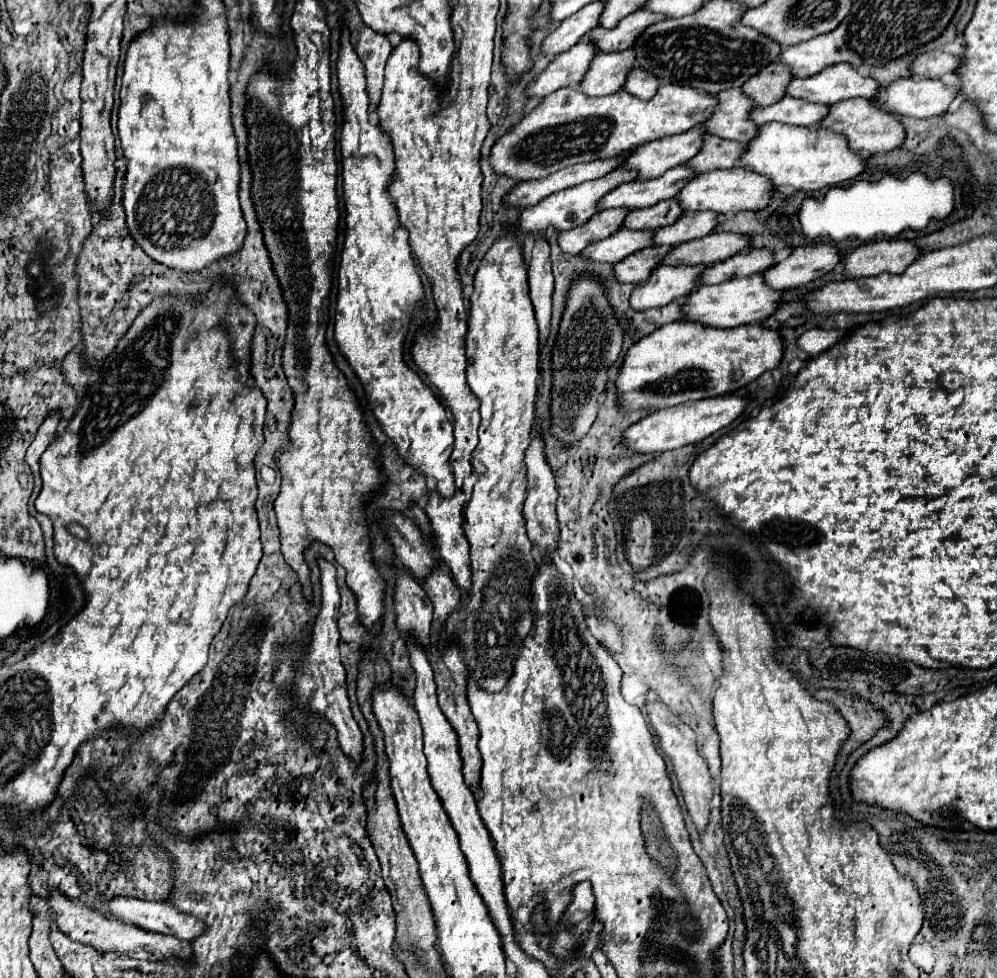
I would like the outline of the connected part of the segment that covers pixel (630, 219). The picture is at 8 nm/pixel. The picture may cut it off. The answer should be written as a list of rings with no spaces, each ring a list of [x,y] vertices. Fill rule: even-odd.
[[[665,200],[665,202],[657,202],[655,206],[649,206],[649,208],[631,210],[627,214],[627,218],[623,220],[621,228],[655,230],[665,224],[673,224],[679,218],[679,214],[683,214],[683,210],[679,208],[677,200]]]

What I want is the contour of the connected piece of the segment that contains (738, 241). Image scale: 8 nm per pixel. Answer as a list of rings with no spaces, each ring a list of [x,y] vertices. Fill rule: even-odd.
[[[731,232],[709,234],[699,240],[683,242],[675,246],[665,258],[663,264],[667,266],[695,266],[695,264],[717,264],[727,260],[729,256],[741,252],[747,246],[747,238]]]

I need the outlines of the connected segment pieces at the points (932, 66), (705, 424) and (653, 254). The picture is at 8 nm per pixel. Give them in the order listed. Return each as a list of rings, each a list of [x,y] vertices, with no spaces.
[[[931,50],[931,52],[919,54],[911,62],[909,72],[917,78],[939,78],[947,72],[955,72],[959,68],[959,64],[961,64],[959,56],[945,54],[945,52],[939,52],[939,50]]]
[[[731,394],[731,396],[717,396],[717,398],[699,400],[699,402],[687,402],[687,404],[681,404],[681,406],[675,406],[675,408],[655,410],[653,414],[647,414],[639,422],[631,424],[623,432],[621,444],[627,446],[629,450],[641,452],[641,454],[675,450],[675,448],[681,448],[685,444],[699,442],[699,440],[707,438],[709,434],[729,426],[743,412],[743,408],[745,408],[745,398],[741,398],[737,394]]]
[[[651,246],[643,248],[643,252],[635,252],[627,256],[627,260],[613,264],[613,276],[623,284],[641,284],[649,278],[651,270],[659,264],[659,260],[671,250],[671,246]]]

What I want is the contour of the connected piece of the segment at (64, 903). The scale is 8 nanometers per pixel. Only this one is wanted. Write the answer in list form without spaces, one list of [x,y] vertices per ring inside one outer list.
[[[53,890],[49,896],[49,904],[55,910],[57,918],[57,926],[63,928],[63,932],[67,932],[67,936],[75,942],[93,946],[99,952],[113,952],[119,956],[129,956],[129,958],[137,958],[137,960],[167,960],[171,956],[181,956],[181,958],[189,958],[191,956],[191,946],[189,942],[183,942],[175,936],[167,936],[167,934],[157,934],[157,932],[147,932],[141,930],[137,926],[113,920],[101,912],[95,912],[93,908],[71,900],[69,896],[65,896],[59,890]]]

